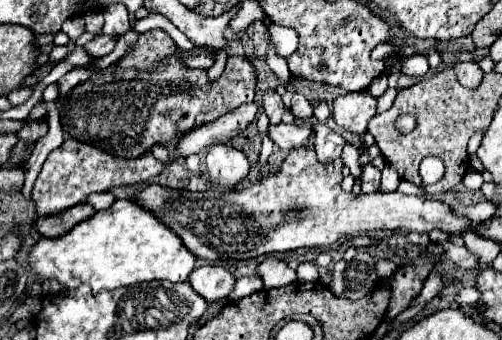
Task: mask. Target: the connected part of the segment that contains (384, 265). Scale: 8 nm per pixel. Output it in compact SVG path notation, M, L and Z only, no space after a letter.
M382 259L382 261L376 263L376 271L378 271L380 279L386 281L386 279L396 271L396 263L394 263L394 261L388 261L388 259Z

